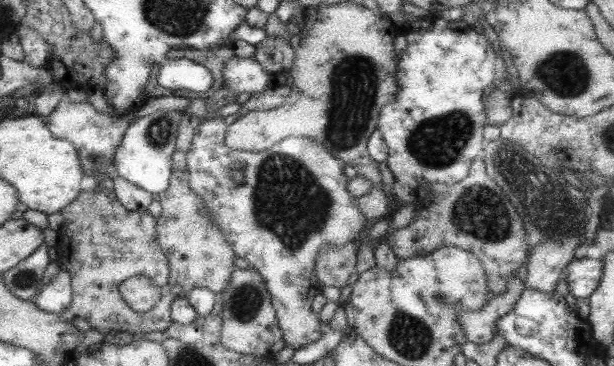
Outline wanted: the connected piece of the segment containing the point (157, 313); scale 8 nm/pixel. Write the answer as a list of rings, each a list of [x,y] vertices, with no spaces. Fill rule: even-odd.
[[[109,187],[92,189],[89,192],[81,192],[64,209],[59,211],[63,222],[57,231],[57,243],[55,249],[55,262],[59,269],[68,271],[73,282],[73,302],[58,317],[71,324],[74,317],[82,317],[89,323],[92,330],[105,334],[111,329],[128,331],[130,334],[145,334],[150,331],[166,330],[170,323],[170,305],[178,295],[170,289],[170,262],[166,257],[166,251],[162,251],[162,243],[157,243],[157,230],[155,219],[146,212],[130,211],[122,207],[115,193]],[[144,276],[151,279],[158,291],[159,299],[151,310],[136,312],[121,298],[118,285],[125,279]]]

